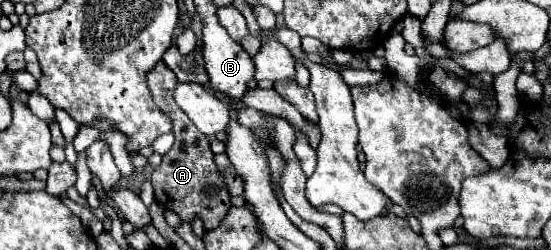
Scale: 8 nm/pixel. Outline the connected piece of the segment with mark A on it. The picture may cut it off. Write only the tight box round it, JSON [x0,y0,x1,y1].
[149,62,231,230]

